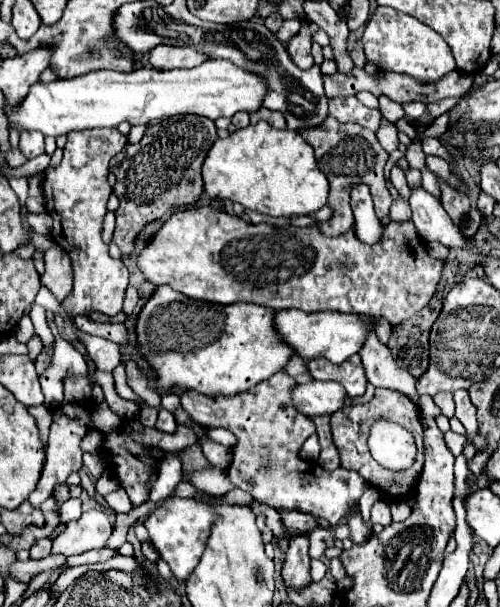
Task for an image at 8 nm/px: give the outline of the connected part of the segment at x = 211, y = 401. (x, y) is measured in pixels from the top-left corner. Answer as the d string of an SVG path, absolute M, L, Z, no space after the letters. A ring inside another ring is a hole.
M279 371L251 391L243 391L241 395L233 397L205 397L197 391L183 391L181 405L203 429L223 427L237 435L239 443L233 447L233 461L229 465L229 479L235 487L249 491L257 501L271 507L299 509L327 519L329 525L337 525L339 519L347 515L349 507L359 501L367 489L367 483L355 471L339 467L337 471L329 473L299 457L299 447L309 435L315 433L315 427L307 415L301 415L293 407L291 391L295 385L297 383L293 377Z

